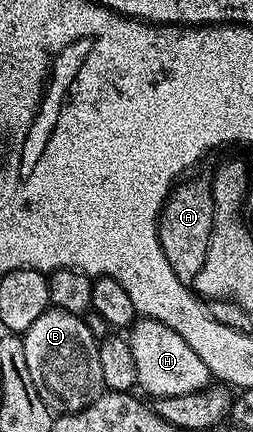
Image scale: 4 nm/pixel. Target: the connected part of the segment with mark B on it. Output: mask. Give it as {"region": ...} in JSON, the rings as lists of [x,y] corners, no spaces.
{"region":[[[50,306],[43,314],[39,314],[39,318],[35,318],[35,322],[31,322],[31,326],[23,334],[23,339],[27,370],[31,370],[31,382],[35,382],[35,390],[39,390],[39,398],[43,398],[43,402],[54,413],[77,412],[87,407],[102,393],[104,380],[97,361],[98,341],[87,330],[81,316]]]}

